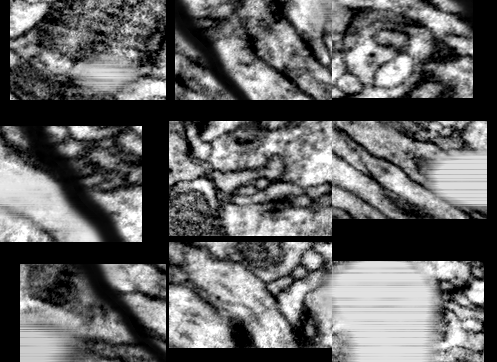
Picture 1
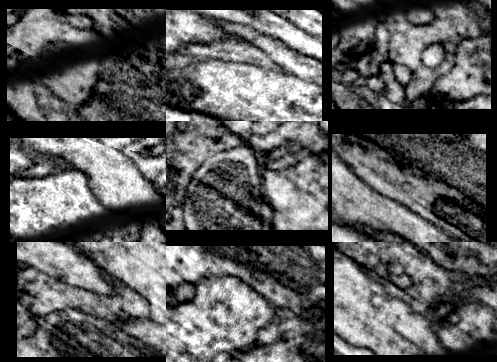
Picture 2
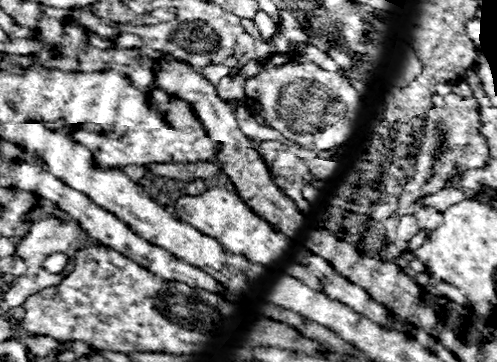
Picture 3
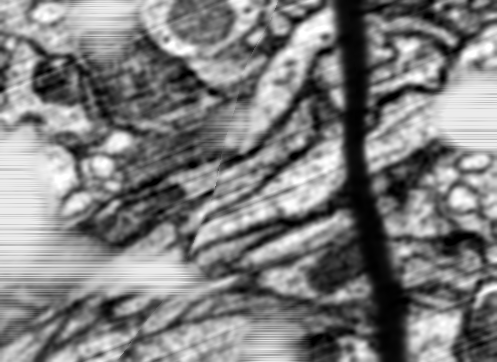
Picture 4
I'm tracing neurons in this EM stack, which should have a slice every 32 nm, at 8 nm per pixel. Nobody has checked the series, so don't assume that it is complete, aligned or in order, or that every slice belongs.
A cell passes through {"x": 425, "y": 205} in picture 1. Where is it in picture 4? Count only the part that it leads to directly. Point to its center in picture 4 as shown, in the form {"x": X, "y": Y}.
{"x": 160, "y": 237}

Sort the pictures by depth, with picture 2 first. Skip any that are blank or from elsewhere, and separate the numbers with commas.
2, 4, 1, 3

